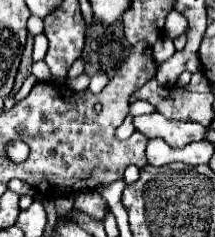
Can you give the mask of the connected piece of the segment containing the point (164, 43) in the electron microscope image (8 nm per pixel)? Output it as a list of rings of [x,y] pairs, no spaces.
[[[161,35],[158,38],[156,43],[152,47],[152,50],[154,59],[159,64],[168,60],[168,58],[170,58],[176,51],[173,44],[173,40],[164,35]]]

